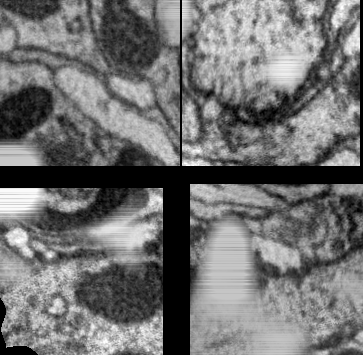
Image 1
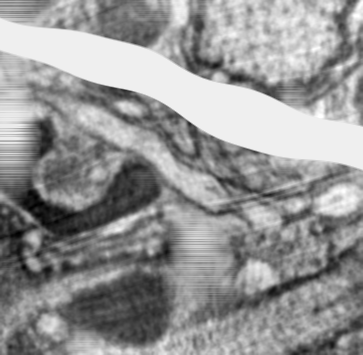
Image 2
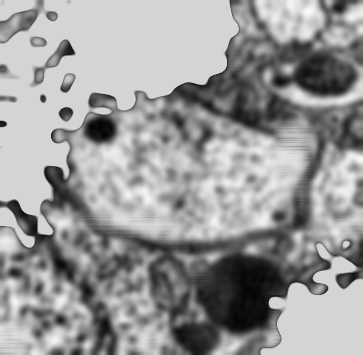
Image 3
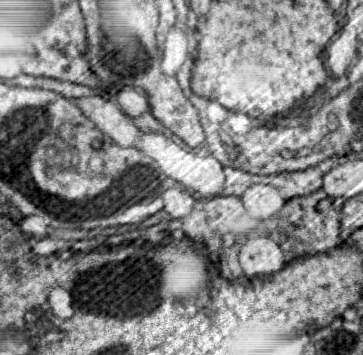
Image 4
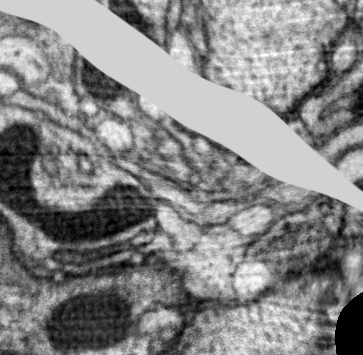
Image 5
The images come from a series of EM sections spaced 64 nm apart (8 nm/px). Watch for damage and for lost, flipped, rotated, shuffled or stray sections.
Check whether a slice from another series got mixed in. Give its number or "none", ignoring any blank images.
3

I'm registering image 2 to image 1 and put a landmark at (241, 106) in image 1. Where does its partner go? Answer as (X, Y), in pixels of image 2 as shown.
(251, 77)

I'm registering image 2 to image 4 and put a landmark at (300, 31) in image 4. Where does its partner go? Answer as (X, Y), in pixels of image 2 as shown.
(313, 2)

